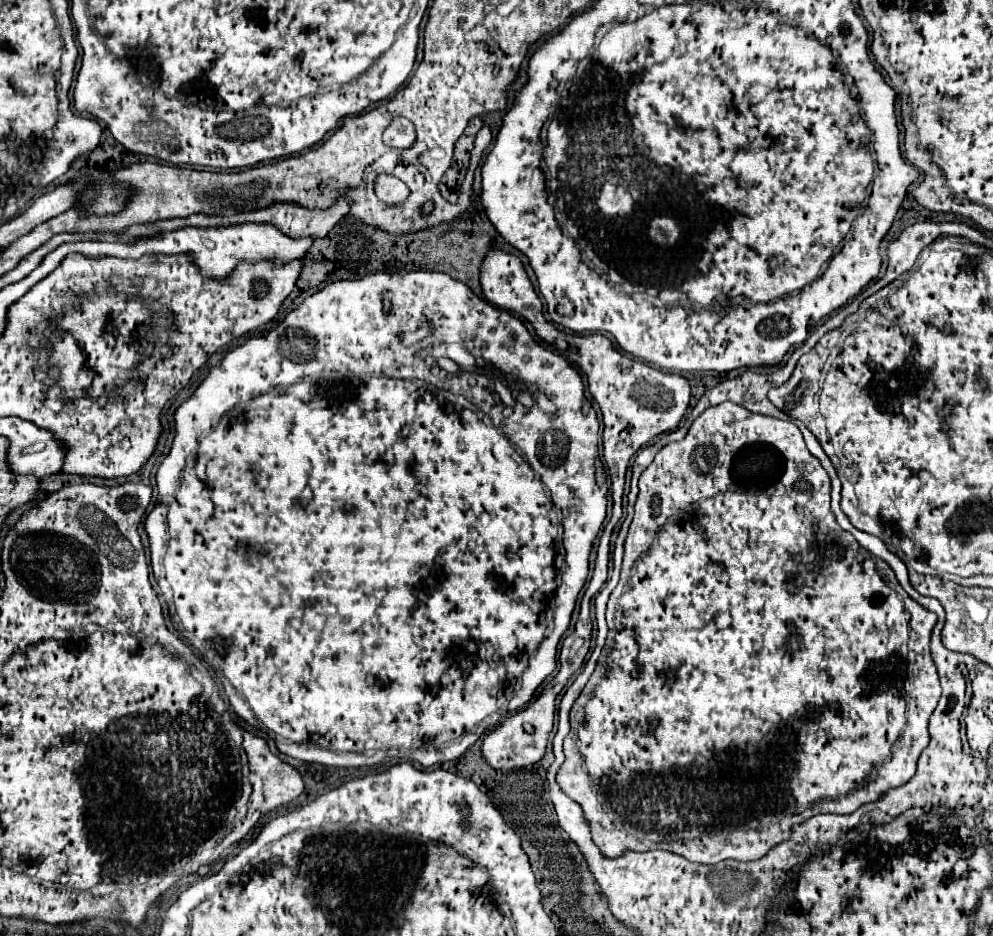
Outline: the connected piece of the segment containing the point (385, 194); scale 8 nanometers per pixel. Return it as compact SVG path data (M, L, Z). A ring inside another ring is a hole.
M379 174L375 180L375 194L387 206L401 206L407 200L411 190L391 174Z

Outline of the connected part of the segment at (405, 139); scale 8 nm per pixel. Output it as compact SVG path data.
M395 118L383 134L383 144L385 146L409 148L413 142L415 142L415 128L407 118Z

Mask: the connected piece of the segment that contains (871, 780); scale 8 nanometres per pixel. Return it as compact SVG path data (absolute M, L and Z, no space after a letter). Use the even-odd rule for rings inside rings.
M723 402L707 408L691 424L687 436L681 442L665 444L655 456L655 460L649 464L649 468L643 470L639 478L635 518L631 522L629 536L625 540L621 580L609 600L609 608L613 608L619 598L619 608L615 608L615 612L607 612L609 636L599 656L601 660L593 676L589 678L587 686L575 700L575 704L583 704L583 724L575 728L575 748L579 748L579 756L583 756L583 768L587 768L587 774L591 772L591 788L595 788L595 796L603 796L607 804L611 804L611 812L615 812L619 820L627 820L627 824L631 824L631 836L627 836L627 832L623 832L623 828L619 828L615 820L607 820L607 816L587 816L587 822L591 824L593 842L607 858L621 856L627 850L669 850L673 854L687 858L689 862L699 862L699 864L717 864L727 858L743 862L757 860L765 856L775 844L789 840L795 822L797 824L805 822L807 818L813 818L815 814L821 812L851 814L863 804L883 798L887 790L903 786L909 778L913 778L917 768L917 758L923 752L923 748L929 744L927 720L941 696L939 674L933 666L931 648L929 648L929 636L937 616L927 610L927 630L917 630L917 632L913 630L911 648L909 648L909 620L911 620L909 612L915 600L901 587L886 562L871 556L869 552L863 552L863 548L855 544L855 538L849 532L843 532L843 528L839 528L835 516L831 518L829 502L831 502L829 476L819 464L819 460L815 460L815 456L807 452L799 428L793 422L783 422L773 416L755 414L735 402ZM771 752L775 752L775 758L767 760L767 766L771 762L773 770L771 768L765 770L761 756L767 756Z

